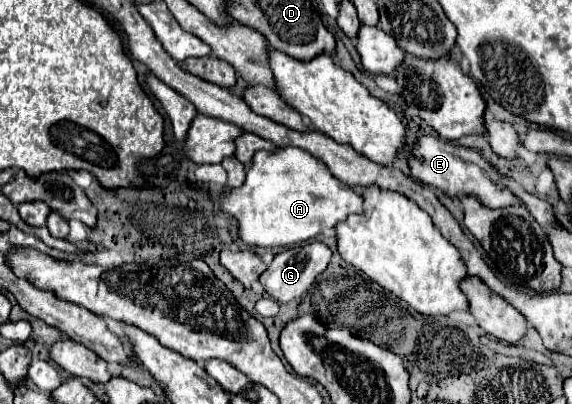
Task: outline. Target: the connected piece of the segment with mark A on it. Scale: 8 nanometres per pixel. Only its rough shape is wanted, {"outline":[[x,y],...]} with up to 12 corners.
{"outline":[[300,148],[260,150],[220,194],[250,246],[292,246],[362,212]]}

